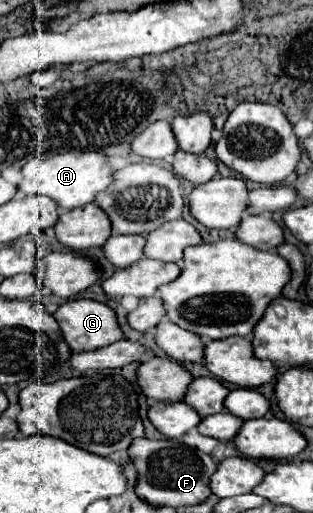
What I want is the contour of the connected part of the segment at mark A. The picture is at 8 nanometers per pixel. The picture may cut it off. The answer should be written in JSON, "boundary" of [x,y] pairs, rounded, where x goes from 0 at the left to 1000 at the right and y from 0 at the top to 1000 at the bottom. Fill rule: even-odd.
{"boundary":[[[220,294],[220,298],[169,298],[169,306],[112,306],[93,314],[73,329],[73,349],[54,361],[61,380],[144,380],[169,392],[182,392],[188,407],[220,411],[278,396],[297,396],[304,376],[348,365],[348,353],[361,353],[361,329],[335,322],[335,310],[323,298],[304,294]]]}

